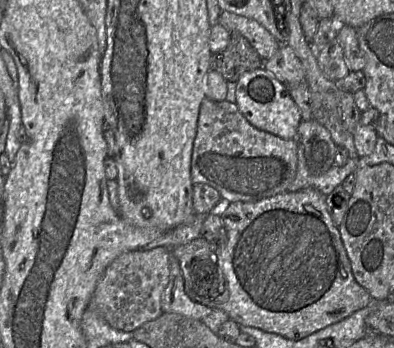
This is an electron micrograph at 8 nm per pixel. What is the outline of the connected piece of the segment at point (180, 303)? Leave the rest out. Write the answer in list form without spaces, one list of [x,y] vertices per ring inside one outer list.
[[[170,259],[169,281],[161,298],[162,312],[178,313],[185,317],[203,320],[212,309],[192,300],[184,290],[184,280],[177,260]]]

